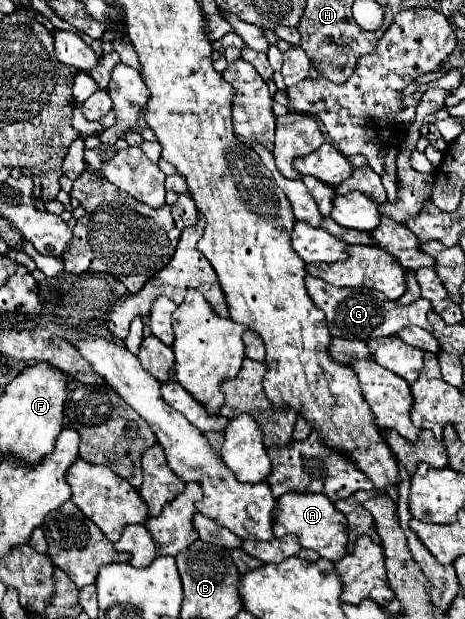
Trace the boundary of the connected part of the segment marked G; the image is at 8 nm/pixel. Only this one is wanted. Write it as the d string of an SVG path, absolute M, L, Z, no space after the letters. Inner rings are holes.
M306 275L306 289L308 289L308 295L314 301L314 305L326 313L326 323L328 323L332 337L368 341L374 337L394 335L396 331L400 331L400 327L408 327L408 325L418 325L426 331L430 331L430 327L432 327L426 319L426 313L432 309L432 305L428 303L428 299L422 299L422 297L412 301L410 305L398 305L396 301L384 299L384 295L380 295L374 289L332 287L324 281L318 281L312 275Z

